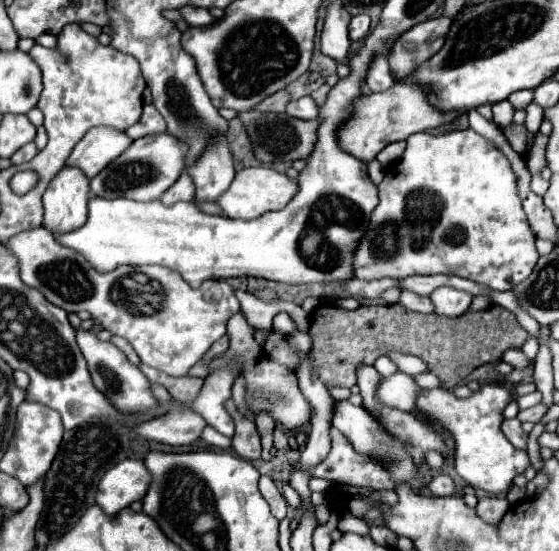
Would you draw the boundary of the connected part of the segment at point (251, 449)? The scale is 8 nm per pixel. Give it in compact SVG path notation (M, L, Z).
M231 399L225 403L225 407L227 407L227 411L231 413L231 417L235 421L233 449L237 451L237 455L241 455L245 459L259 459L261 457L261 439L259 439L259 433L257 433L255 425L249 419L243 419L237 413L237 407Z

